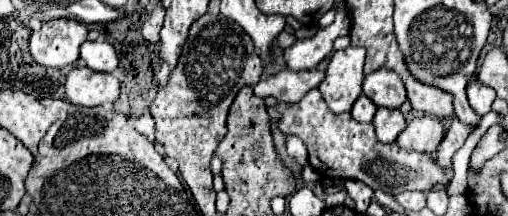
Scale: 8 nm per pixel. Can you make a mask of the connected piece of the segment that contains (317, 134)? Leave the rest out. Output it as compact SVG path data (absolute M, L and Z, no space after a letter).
M312 89L312 93L308 93L302 101L290 105L286 109L286 113L280 117L278 127L284 135L294 133L304 141L304 145L308 149L308 163L314 167L314 171L318 171L322 177L328 177L328 179L356 179L356 181L366 183L372 189L382 189L386 193L392 193L392 191L400 193L400 189L428 191L434 183L448 185L452 179L452 173L444 173L442 169L438 169L434 165L432 155L416 153L416 151L404 151L396 143L384 145L384 143L376 141L376 133L374 133L372 123L358 123L352 119L350 113L340 113L340 115L332 113L318 89Z

